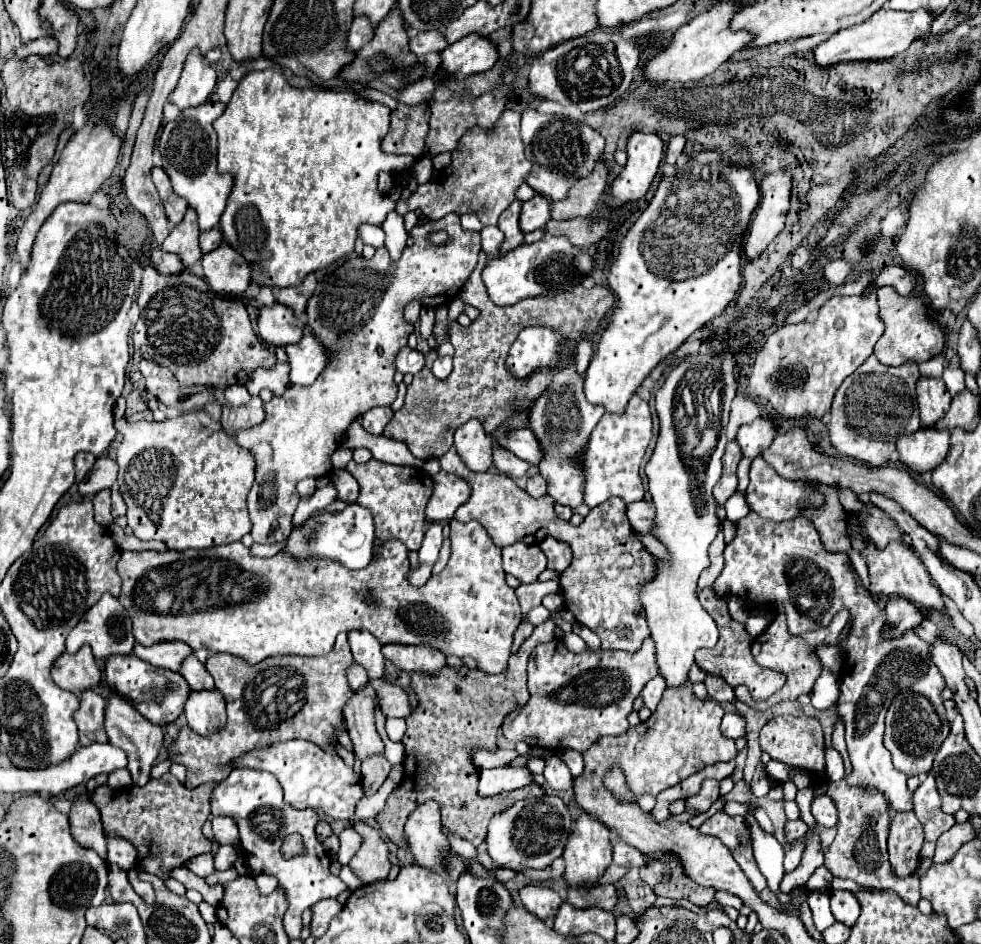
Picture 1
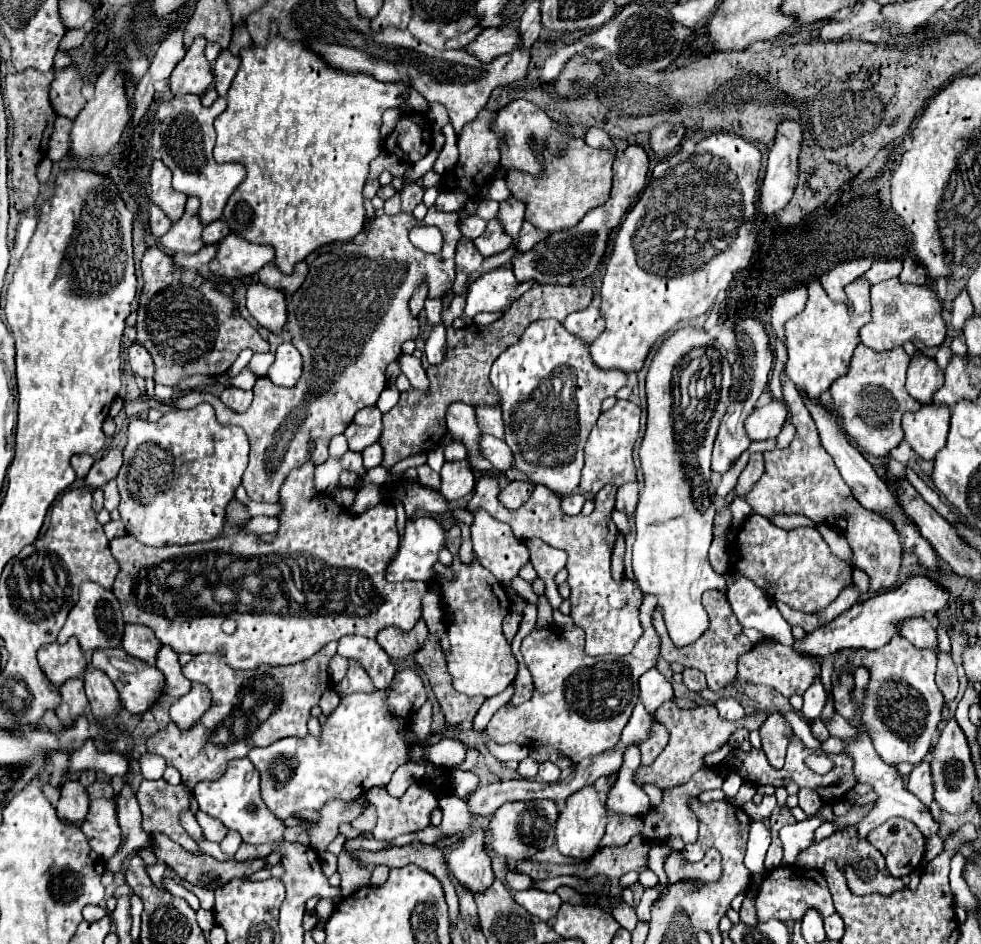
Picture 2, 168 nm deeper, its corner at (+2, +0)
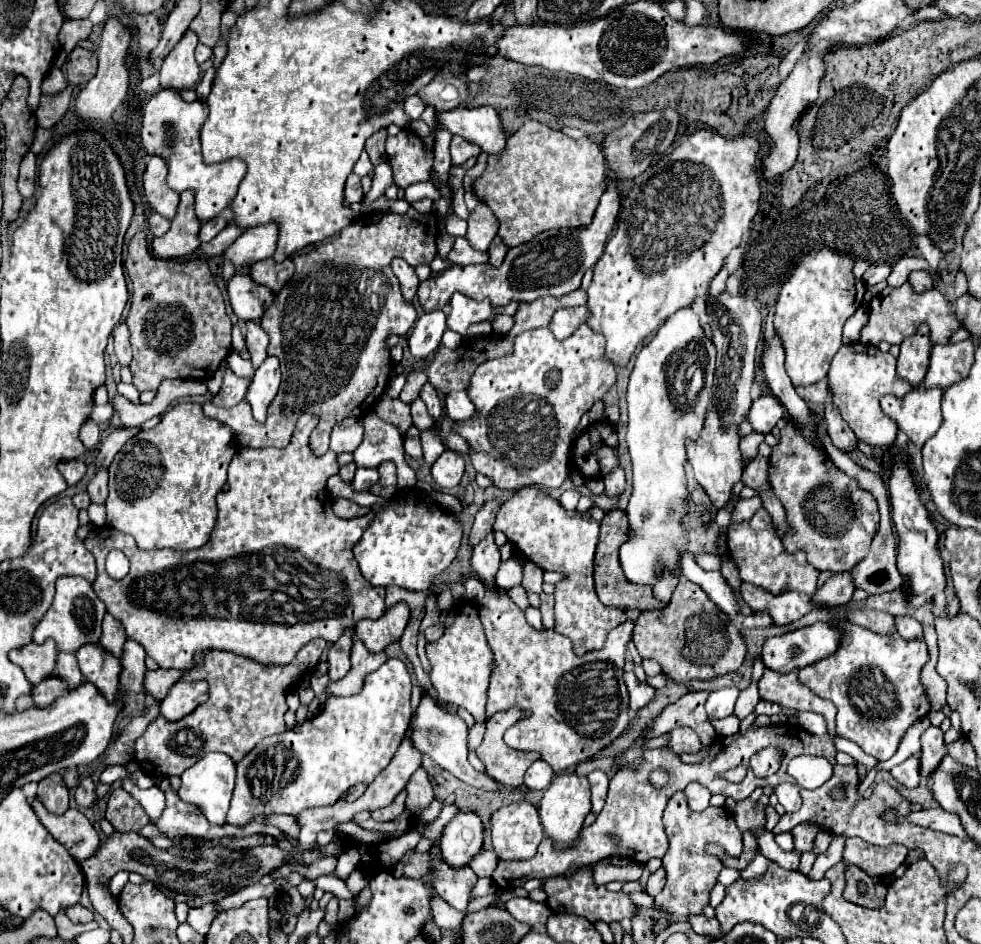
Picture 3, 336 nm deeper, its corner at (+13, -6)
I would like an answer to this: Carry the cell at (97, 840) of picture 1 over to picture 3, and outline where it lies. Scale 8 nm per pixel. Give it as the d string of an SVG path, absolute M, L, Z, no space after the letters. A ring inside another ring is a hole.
M52 774L44 780L40 780L36 796L46 806L46 810L52 814L64 814L68 810L70 794L68 794L68 788L60 774Z

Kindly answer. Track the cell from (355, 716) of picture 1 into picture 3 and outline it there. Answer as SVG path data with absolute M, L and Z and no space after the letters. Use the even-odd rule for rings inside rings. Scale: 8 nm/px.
M344 632L336 644L332 644L328 652L328 676L332 680L342 680L350 670L350 648L352 648L352 632Z

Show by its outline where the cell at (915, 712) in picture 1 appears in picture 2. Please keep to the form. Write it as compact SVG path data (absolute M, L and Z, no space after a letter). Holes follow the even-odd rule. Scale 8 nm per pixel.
M903 636L891 638L891 642L879 650L841 650L833 664L833 700L835 712L841 714L851 726L867 732L873 740L877 754L887 764L909 762L919 764L931 748L941 720L943 696L935 684L937 652L929 648L915 648ZM865 666L869 670L869 684L865 686L863 700L851 696L855 682L851 668Z

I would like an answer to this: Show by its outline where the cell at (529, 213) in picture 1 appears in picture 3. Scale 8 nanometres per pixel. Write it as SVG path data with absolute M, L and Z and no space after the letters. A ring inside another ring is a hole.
M480 202L468 218L468 236L466 238L476 250L488 250L494 236L498 234L498 226L500 224L494 212L488 208L488 204Z

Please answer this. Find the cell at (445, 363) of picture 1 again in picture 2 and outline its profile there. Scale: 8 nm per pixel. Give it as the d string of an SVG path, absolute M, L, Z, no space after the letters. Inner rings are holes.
M439 322L431 328L427 340L425 340L425 356L429 360L429 364L439 364L445 358L445 324Z

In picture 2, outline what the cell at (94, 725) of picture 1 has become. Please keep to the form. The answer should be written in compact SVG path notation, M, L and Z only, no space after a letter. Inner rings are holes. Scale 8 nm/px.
M71 678L63 686L59 686L61 702L55 708L55 714L63 724L71 724L77 716L87 716L91 714L89 700L83 690L83 680L81 678Z

